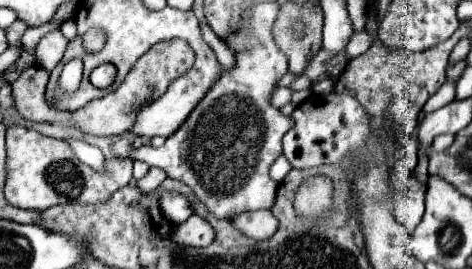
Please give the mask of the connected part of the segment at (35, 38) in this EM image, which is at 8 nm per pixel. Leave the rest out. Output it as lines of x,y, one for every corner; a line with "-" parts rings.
45,24
45,26
41,26
41,28
29,28
25,34
23,34
23,38
21,38
21,48
23,48
23,52
33,52
35,50
35,46
37,46
37,42
43,38
43,34
47,34
47,32
51,32
51,30
55,30
57,26
55,24

